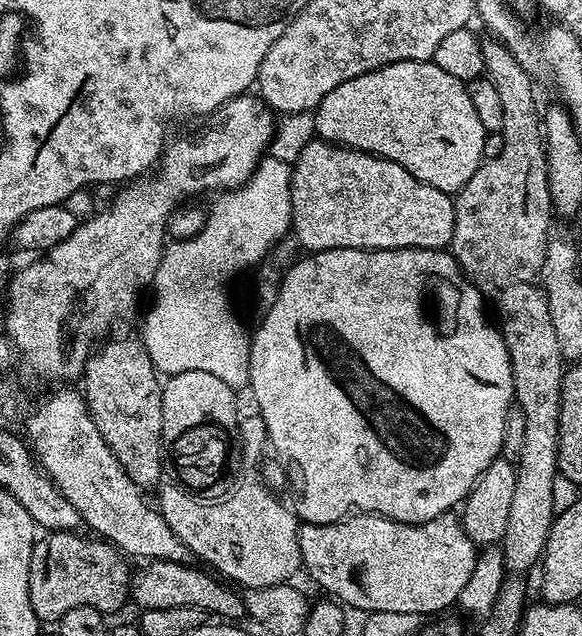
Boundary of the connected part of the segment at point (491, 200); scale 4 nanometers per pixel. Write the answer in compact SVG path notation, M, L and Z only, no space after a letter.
M485 39L481 47L484 76L495 83L503 106L503 151L499 151L497 157L482 160L475 175L471 175L453 197L455 227L451 252L495 314L513 372L515 404L523 407L523 415L527 415L523 455L519 455L515 463L515 496L511 499L503 546L506 571L529 573L538 568L545 555L555 516L555 479L559 475L557 452L563 360L556 347L541 285L545 249L551 238L549 172L545 169L543 117L539 109L537 113L537 97L533 94L534 78L501 41Z

